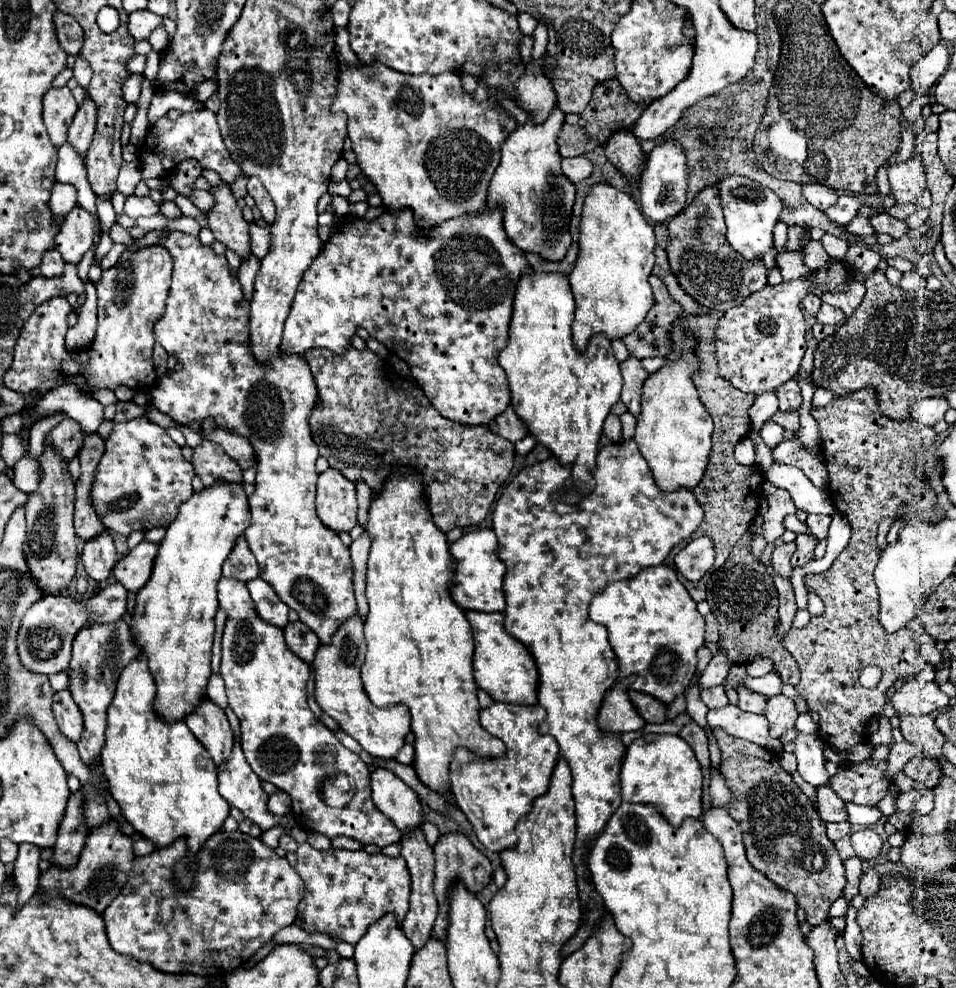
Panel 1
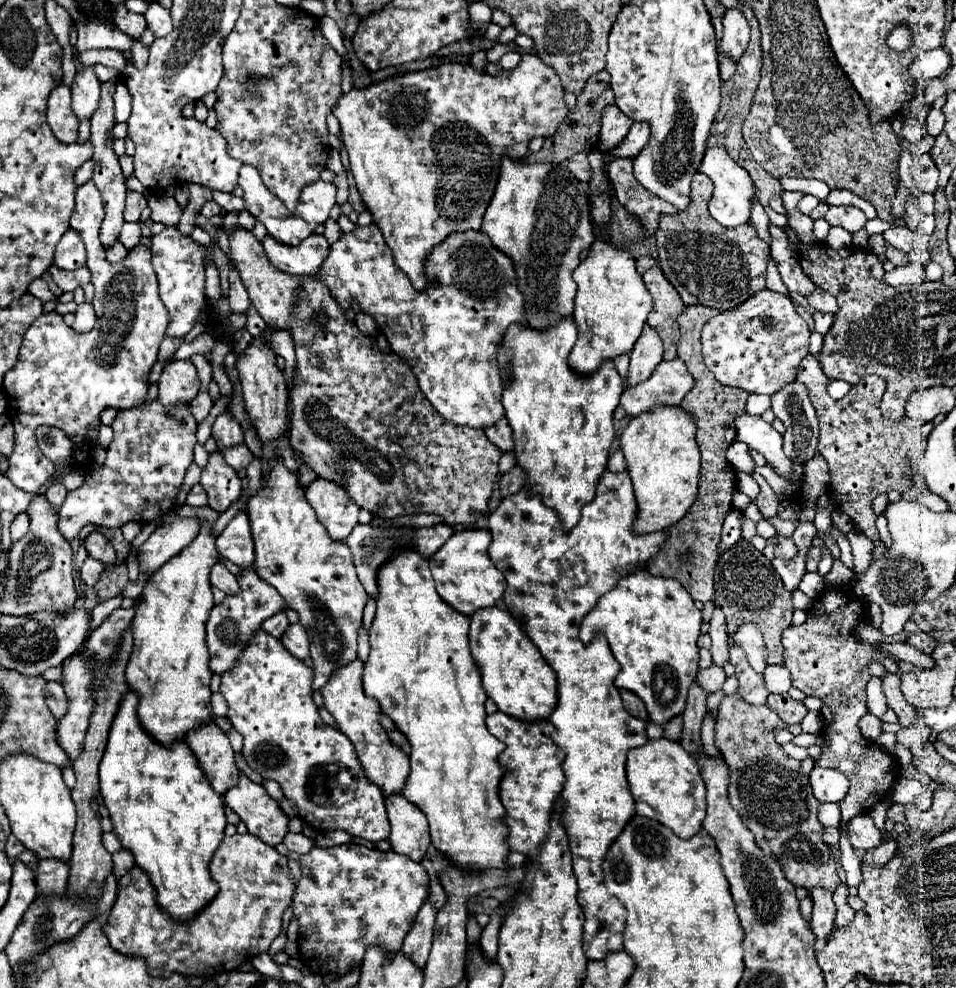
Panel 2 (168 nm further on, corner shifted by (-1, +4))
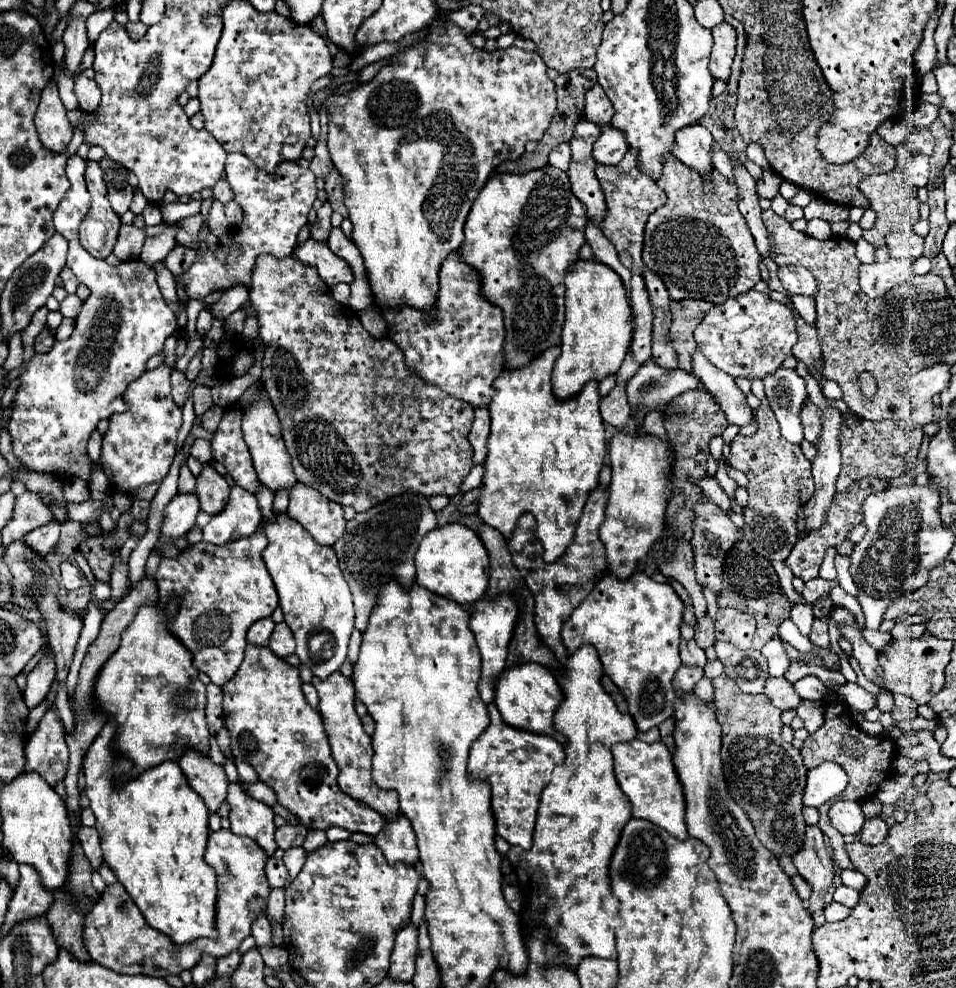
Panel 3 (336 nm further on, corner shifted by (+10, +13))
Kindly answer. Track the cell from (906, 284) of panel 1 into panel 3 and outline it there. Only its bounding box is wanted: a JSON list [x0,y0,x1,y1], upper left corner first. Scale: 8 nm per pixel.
[860,259,914,297]

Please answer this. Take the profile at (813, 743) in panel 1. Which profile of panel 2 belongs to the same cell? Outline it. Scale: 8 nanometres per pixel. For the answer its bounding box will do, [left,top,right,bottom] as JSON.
[811,768,849,802]

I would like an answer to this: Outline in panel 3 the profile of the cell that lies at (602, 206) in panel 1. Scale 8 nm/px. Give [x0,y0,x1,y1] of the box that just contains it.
[552,261,632,399]

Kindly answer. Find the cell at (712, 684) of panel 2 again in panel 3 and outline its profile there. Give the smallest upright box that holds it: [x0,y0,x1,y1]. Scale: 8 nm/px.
[680,641,708,667]

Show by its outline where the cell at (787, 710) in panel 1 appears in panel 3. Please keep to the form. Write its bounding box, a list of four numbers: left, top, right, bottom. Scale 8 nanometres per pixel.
[764,677,800,711]

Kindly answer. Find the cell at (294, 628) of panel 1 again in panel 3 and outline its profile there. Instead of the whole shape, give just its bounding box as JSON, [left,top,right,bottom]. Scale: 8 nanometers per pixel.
[268,621,294,657]

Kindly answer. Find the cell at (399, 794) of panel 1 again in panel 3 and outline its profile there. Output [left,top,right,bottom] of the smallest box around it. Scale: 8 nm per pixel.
[374,813,418,865]

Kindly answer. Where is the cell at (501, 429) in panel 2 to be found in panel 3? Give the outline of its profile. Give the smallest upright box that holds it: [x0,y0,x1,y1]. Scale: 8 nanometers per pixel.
[470,409,490,463]

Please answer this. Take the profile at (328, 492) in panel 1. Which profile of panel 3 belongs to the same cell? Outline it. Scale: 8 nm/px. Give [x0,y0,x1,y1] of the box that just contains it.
[288,483,346,545]

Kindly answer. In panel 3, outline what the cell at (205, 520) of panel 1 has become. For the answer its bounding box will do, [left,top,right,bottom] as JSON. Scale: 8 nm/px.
[96,597,208,773]

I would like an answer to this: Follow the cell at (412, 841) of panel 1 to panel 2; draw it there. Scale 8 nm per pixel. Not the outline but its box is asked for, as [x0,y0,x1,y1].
[401,900,435,968]

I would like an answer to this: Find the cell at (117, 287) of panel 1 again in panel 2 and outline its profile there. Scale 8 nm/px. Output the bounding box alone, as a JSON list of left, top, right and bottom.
[3,180,169,492]

